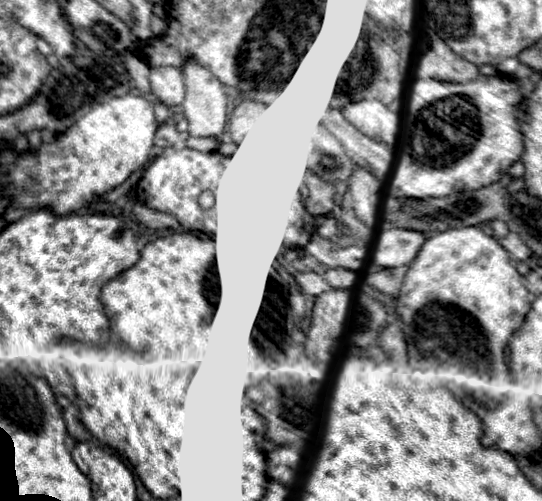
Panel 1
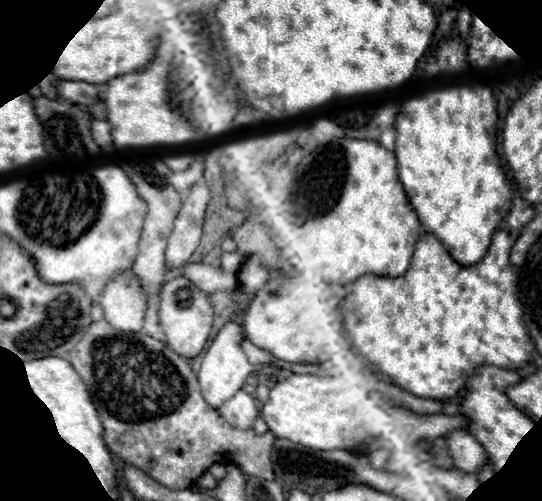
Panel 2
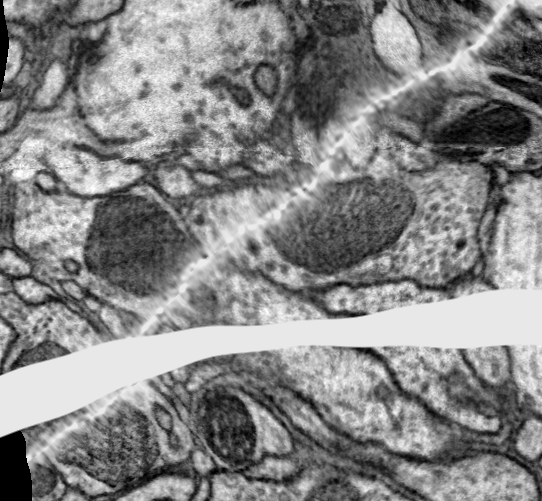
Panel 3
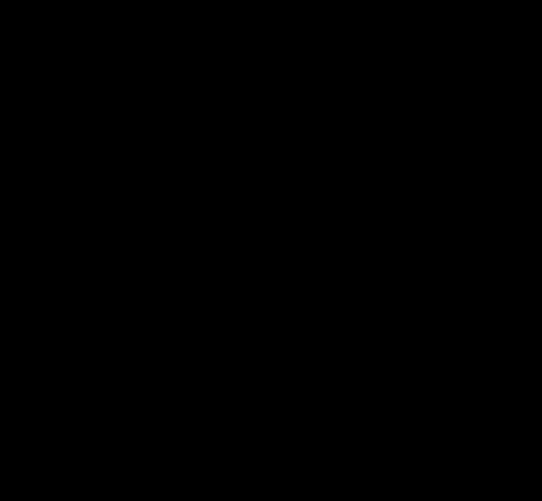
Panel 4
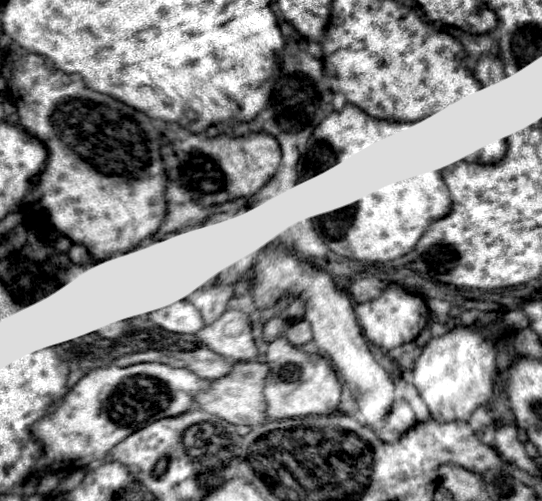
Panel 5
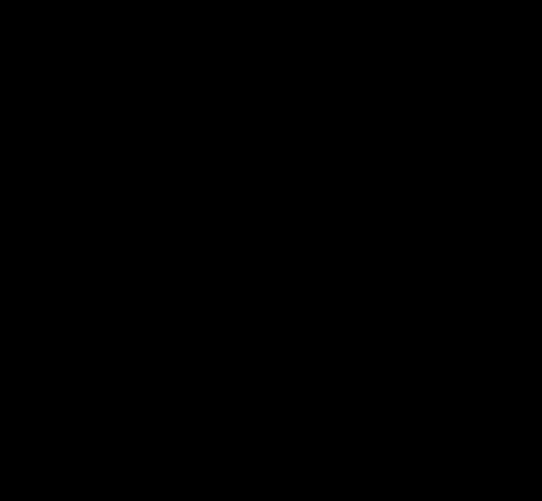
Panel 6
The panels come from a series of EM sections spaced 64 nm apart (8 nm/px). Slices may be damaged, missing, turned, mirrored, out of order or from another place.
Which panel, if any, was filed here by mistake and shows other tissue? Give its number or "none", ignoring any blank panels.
3

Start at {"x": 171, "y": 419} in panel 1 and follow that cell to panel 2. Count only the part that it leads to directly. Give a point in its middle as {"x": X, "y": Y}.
{"x": 448, "y": 164}

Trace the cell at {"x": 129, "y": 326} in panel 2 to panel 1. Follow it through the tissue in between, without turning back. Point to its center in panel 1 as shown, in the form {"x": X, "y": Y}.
{"x": 372, "y": 117}

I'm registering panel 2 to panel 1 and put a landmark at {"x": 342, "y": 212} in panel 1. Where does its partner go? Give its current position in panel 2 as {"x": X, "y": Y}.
{"x": 206, "y": 252}

